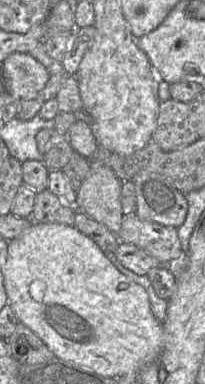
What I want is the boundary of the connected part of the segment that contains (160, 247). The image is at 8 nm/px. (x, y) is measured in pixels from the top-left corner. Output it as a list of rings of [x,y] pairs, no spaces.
[[[135,213],[124,215],[116,236],[120,243],[136,245],[161,265],[167,265],[183,252],[176,227],[141,220]]]

